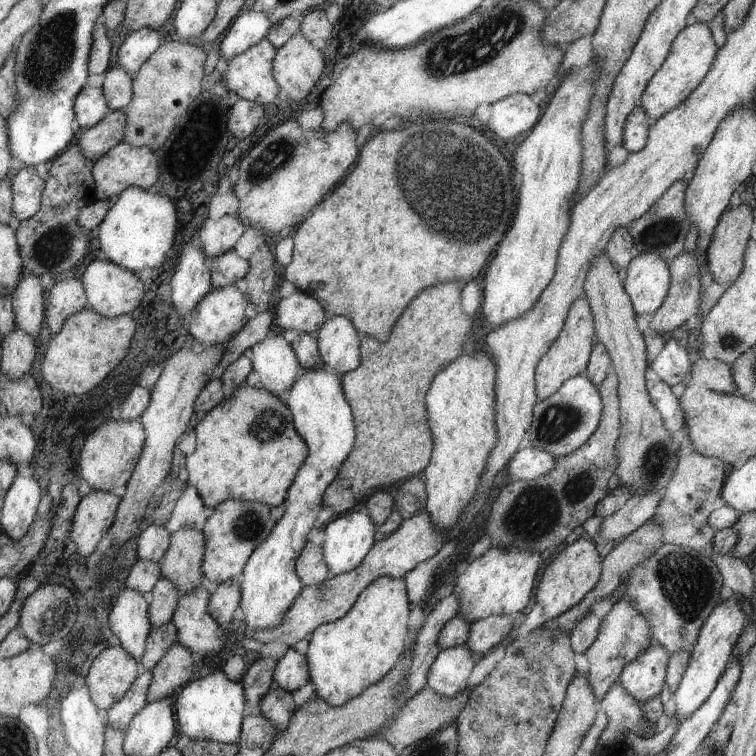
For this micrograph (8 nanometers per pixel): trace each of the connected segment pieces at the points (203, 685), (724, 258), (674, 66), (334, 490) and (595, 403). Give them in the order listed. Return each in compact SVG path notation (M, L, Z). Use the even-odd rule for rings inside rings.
M215 670L208 676L187 683L177 691L176 696L176 724L179 725L181 736L188 736L191 740L238 743L246 702L240 682L230 681L222 670Z
M740 204L737 208L728 208L728 211L724 212L723 219L714 230L705 250L708 272L712 274L714 282L720 282L722 286L728 287L739 279L744 269L744 256L749 245L753 222L752 208L746 204Z
M691 21L687 28L676 36L676 41L671 47L671 55L664 60L660 71L652 76L640 100L641 107L647 112L648 117L659 120L666 112L672 111L678 104L683 104L684 100L687 100L688 96L699 87L716 59L716 50L719 50L716 48L718 42L712 38L712 34L708 25Z
M442 282L426 288L426 292L420 292L420 296L416 296L416 300L408 304L404 316L400 316L400 324L392 328L392 336L387 342L380 343L376 338L364 335L363 344L360 346L363 363L359 368L344 374L341 379L344 397L348 398L348 404L352 404L352 412L356 412L356 437L355 448L352 448L351 455L344 460L339 476L336 476L323 495L323 507L333 508L334 515L348 512L366 496L370 497L368 490L382 489L382 486L410 479L430 464L430 452L434 442L428 428L424 396L434 376L463 354L464 342L470 336L474 324L474 320L463 309L462 285L459 282Z
M596 341L591 350L591 360L584 374L568 379L554 395L545 400L539 400L535 406L530 436L532 447L552 456L563 459L571 452L578 451L599 428L603 414L603 397L599 384L612 371L611 358L605 344Z

